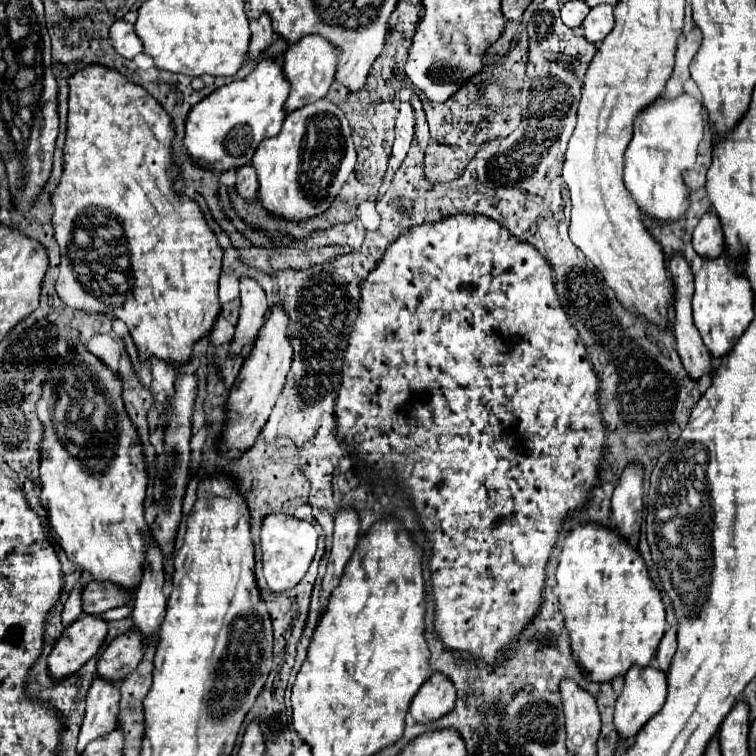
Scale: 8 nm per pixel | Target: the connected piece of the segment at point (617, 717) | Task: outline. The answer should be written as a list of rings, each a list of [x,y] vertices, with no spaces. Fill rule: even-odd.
[[[672,628],[664,634],[658,654],[656,654],[658,670],[652,666],[646,666],[646,668],[632,666],[632,672],[626,674],[624,690],[622,690],[622,696],[616,700],[616,712],[614,712],[614,726],[616,726],[616,732],[622,740],[634,738],[644,728],[644,724],[652,716],[656,716],[660,712],[660,708],[664,706],[664,702],[666,702],[666,672],[672,664],[674,654],[676,654],[676,630]]]

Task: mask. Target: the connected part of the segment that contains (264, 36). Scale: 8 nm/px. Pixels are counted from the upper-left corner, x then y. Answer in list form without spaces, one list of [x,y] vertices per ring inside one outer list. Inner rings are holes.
[[[262,14],[258,20],[250,20],[250,30],[252,30],[252,40],[250,40],[248,58],[256,60],[274,42],[270,18],[266,14]]]

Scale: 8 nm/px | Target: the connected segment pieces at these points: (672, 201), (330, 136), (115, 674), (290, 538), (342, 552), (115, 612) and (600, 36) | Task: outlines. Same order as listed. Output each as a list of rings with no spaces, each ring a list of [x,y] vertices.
[[[686,92],[672,100],[660,96],[634,118],[634,134],[626,148],[624,182],[640,210],[654,220],[676,220],[688,210],[688,188],[682,182],[682,172],[696,164],[696,150],[702,134],[704,106]]]
[[[322,98],[286,116],[278,136],[260,142],[252,166],[258,174],[262,208],[288,222],[304,222],[324,214],[356,164],[356,150],[344,112]]]
[[[130,628],[128,632],[114,638],[104,654],[98,660],[98,674],[102,678],[108,678],[110,682],[122,682],[124,676],[136,670],[144,656],[144,642],[142,634],[136,628]]]
[[[270,514],[268,518],[264,518],[262,532],[260,532],[262,568],[264,568],[264,578],[268,582],[268,588],[272,592],[286,592],[304,578],[316,552],[316,538],[318,538],[316,528],[310,522],[296,520],[286,514]]]
[[[342,508],[336,514],[336,526],[334,526],[334,546],[328,562],[328,572],[322,580],[322,590],[320,590],[320,602],[322,602],[322,612],[328,606],[328,600],[332,596],[332,590],[340,584],[340,578],[344,574],[344,566],[348,564],[356,544],[358,544],[358,514],[354,508]]]
[[[133,605],[121,606],[102,613],[101,618],[106,621],[120,620],[127,617],[132,610]]]
[[[600,4],[596,8],[590,10],[590,14],[586,16],[582,28],[584,28],[584,38],[588,42],[602,42],[614,28],[614,14],[612,14],[612,6],[608,4]]]

